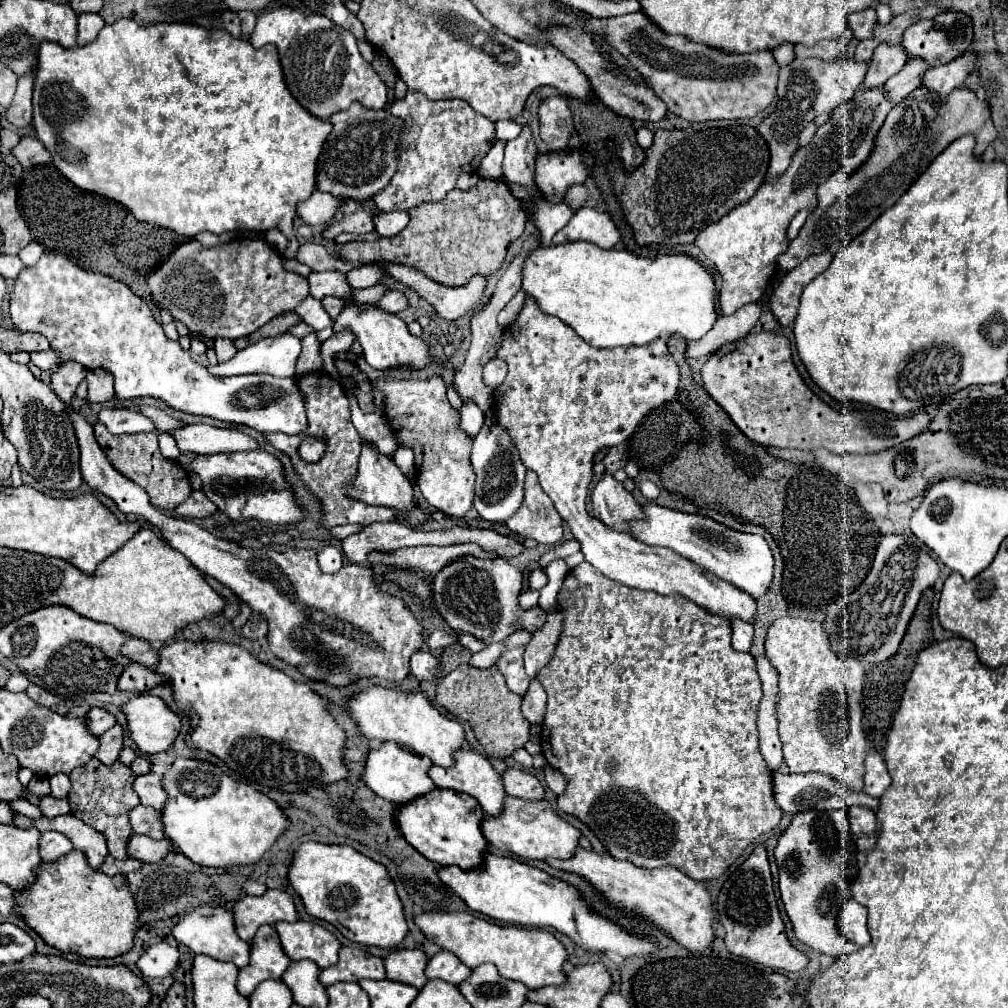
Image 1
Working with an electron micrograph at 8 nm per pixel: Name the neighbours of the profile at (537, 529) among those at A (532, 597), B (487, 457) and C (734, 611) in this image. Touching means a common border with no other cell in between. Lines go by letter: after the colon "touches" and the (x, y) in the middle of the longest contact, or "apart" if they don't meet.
A: apart
B: touches (523, 496)
C: touches (547, 494)

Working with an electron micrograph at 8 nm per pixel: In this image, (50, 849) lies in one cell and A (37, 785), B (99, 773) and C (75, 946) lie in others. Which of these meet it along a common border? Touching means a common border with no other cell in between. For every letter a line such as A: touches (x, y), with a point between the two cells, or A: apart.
A: apart
B: apart
C: touches (59, 859)

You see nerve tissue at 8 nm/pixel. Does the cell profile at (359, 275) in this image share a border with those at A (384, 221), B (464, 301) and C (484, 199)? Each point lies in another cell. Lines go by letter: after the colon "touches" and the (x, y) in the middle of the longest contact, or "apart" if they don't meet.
A: apart
B: touches (384, 269)
C: touches (367, 264)

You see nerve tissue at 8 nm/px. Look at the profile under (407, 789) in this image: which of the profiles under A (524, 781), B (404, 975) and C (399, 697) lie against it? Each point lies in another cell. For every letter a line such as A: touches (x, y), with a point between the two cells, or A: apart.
A: apart
B: apart
C: touches (409, 750)

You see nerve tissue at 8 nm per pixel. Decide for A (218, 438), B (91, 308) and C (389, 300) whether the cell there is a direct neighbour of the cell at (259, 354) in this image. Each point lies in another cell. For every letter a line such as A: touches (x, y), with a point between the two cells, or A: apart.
A: apart
B: touches (247, 373)
C: apart

